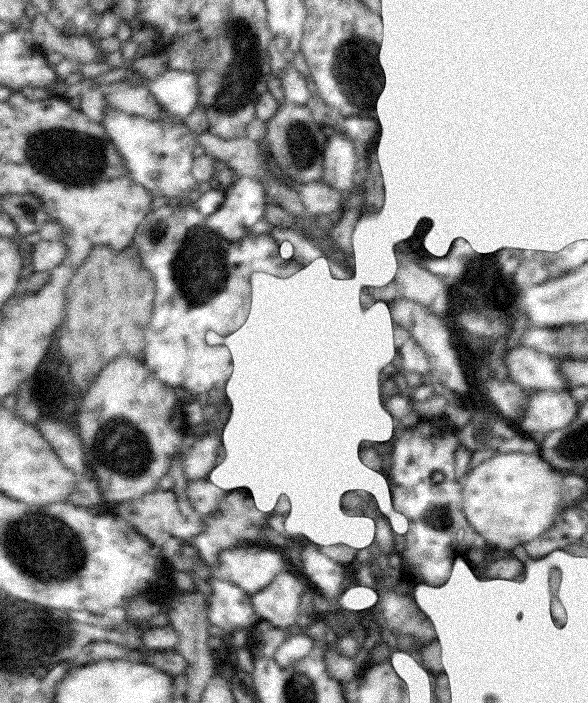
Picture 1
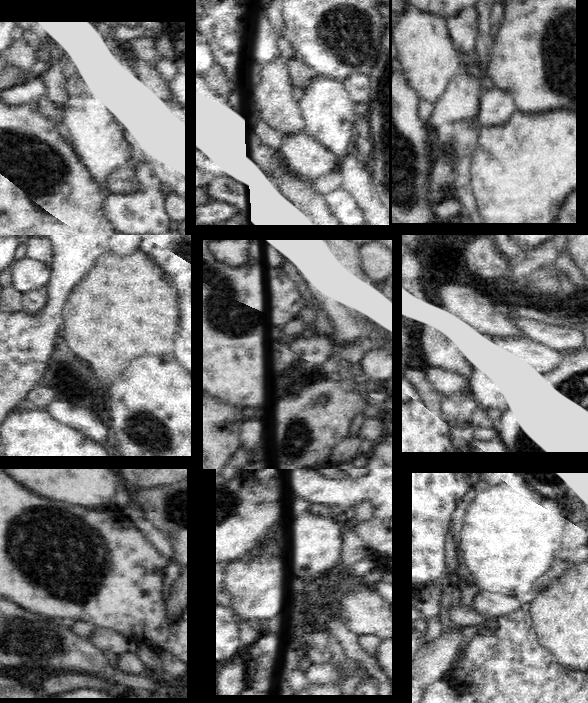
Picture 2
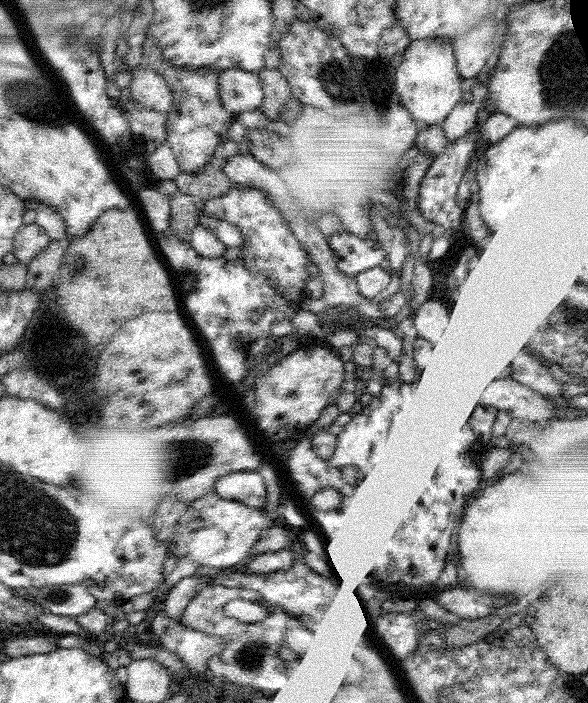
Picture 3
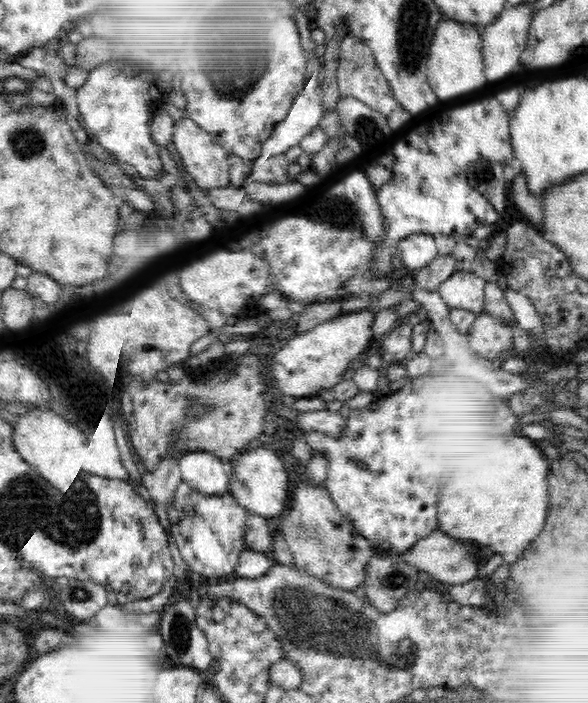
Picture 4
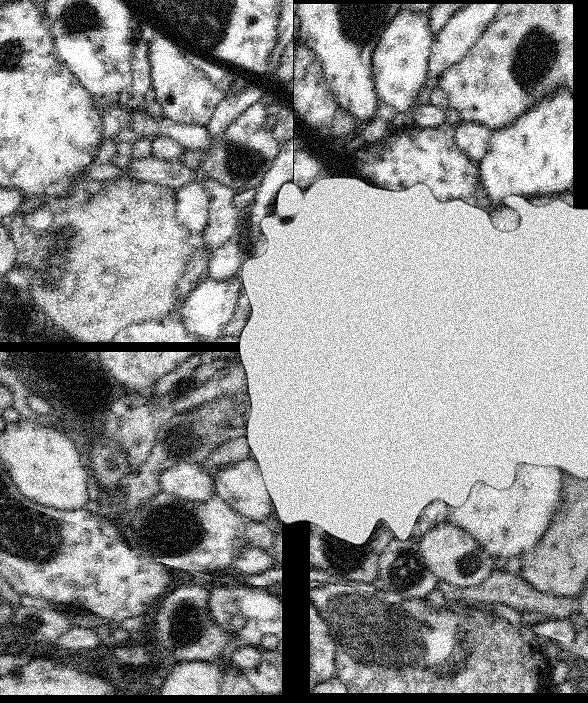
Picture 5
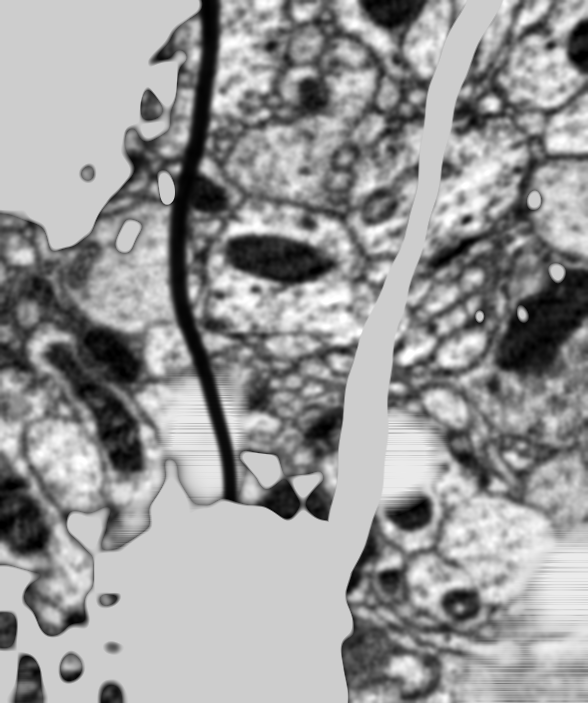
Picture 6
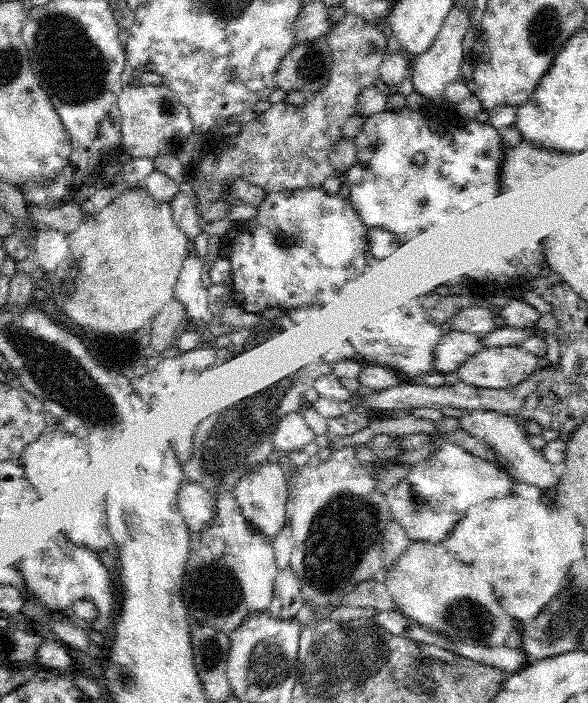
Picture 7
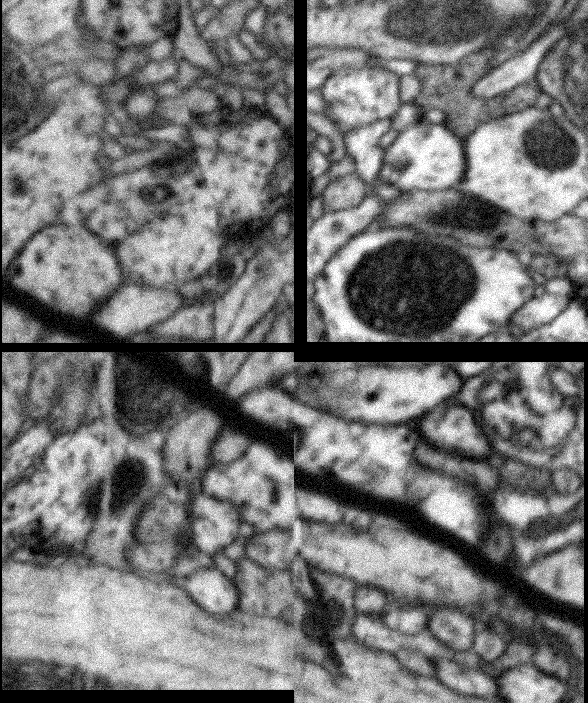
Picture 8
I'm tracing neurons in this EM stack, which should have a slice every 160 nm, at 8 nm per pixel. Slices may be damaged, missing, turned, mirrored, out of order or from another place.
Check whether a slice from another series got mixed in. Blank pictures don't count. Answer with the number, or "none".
8

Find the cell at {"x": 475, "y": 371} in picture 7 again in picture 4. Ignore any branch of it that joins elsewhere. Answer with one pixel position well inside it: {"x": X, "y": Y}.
{"x": 490, "y": 340}

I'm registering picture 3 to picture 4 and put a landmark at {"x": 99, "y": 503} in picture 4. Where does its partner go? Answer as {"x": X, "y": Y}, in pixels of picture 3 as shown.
{"x": 62, "y": 518}

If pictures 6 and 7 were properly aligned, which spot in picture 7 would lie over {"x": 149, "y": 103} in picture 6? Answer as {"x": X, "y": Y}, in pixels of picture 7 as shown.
{"x": 114, "y": 91}

